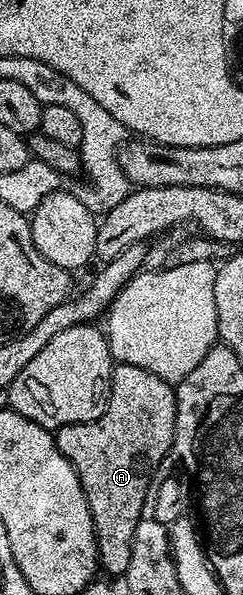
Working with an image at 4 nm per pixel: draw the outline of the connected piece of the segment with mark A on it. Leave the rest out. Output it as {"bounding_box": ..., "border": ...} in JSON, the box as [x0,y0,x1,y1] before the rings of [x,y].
{"bounding_box":[56,363,177,575],"border":[[[117,363],[113,367],[107,400],[99,419],[65,425],[56,430],[57,450],[71,463],[85,492],[87,507],[93,520],[93,534],[97,540],[97,559],[102,570],[106,569],[107,572],[117,575],[124,575],[127,571],[131,563],[135,527],[146,512],[145,496],[149,493],[149,483],[151,487],[154,473],[161,461],[169,455],[176,429],[177,394],[174,386],[143,367]]]}

